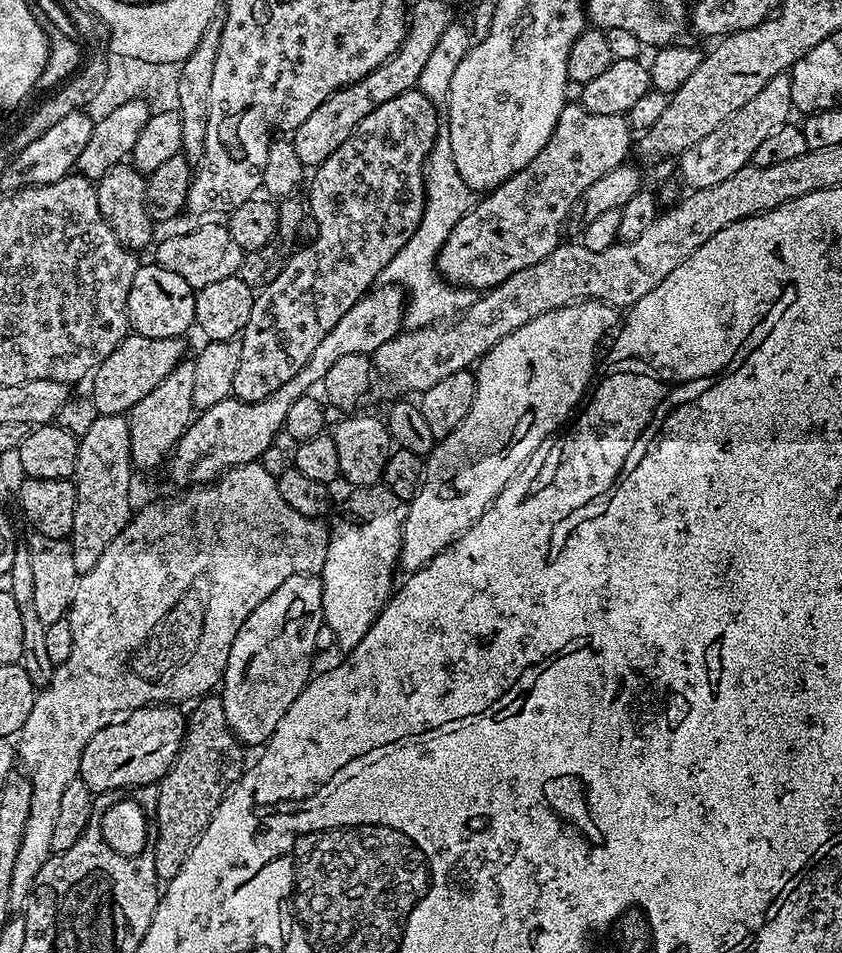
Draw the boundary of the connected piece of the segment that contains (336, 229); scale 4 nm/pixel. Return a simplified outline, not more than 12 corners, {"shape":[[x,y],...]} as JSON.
{"shape":[[437,105],[315,169],[318,238],[255,293],[232,396],[286,386],[424,217]]}

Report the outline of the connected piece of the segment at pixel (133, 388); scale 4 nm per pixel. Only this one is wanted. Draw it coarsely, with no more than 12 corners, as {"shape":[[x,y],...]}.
{"shape":[[125,336],[90,377],[101,416],[131,412],[185,359],[174,338]]}

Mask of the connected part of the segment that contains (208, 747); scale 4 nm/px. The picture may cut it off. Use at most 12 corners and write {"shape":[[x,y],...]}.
{"shape":[[197,699],[156,796],[156,878],[172,880],[246,771],[223,699]]}

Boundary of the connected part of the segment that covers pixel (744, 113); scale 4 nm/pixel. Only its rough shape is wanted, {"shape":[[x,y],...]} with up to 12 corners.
{"shape":[[792,78],[742,110],[678,158],[689,189],[726,182],[793,115]]}

